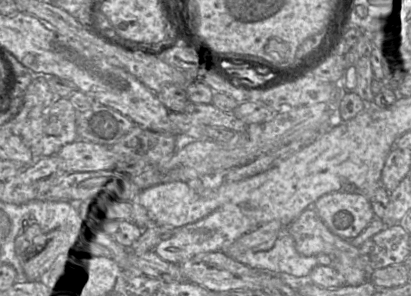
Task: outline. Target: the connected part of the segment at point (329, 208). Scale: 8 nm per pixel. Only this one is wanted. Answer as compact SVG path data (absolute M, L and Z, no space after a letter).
M349 191L328 193L312 208L331 232L346 240L361 234L375 218L370 199Z

